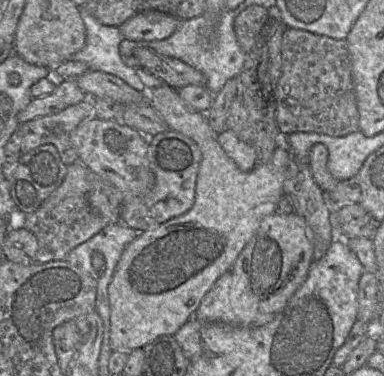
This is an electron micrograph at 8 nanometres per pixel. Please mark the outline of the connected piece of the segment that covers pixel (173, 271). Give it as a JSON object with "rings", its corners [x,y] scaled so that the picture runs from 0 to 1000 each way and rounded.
{"rings":[[[427,221],[411,234],[388,237],[385,247],[388,274],[427,316],[438,340],[513,380],[526,404],[526,428],[513,465],[503,548],[461,577],[362,617],[320,665],[294,723],[281,761],[286,918],[292,934],[333,941],[354,926],[375,923],[417,891],[453,891],[503,840],[534,782],[607,705],[685,580],[719,566],[724,537],[740,516],[737,463],[763,418],[747,386],[727,386],[695,434],[667,439],[648,457],[633,457],[573,388],[565,356],[549,340],[534,301],[490,287],[469,261],[464,237]]]}

